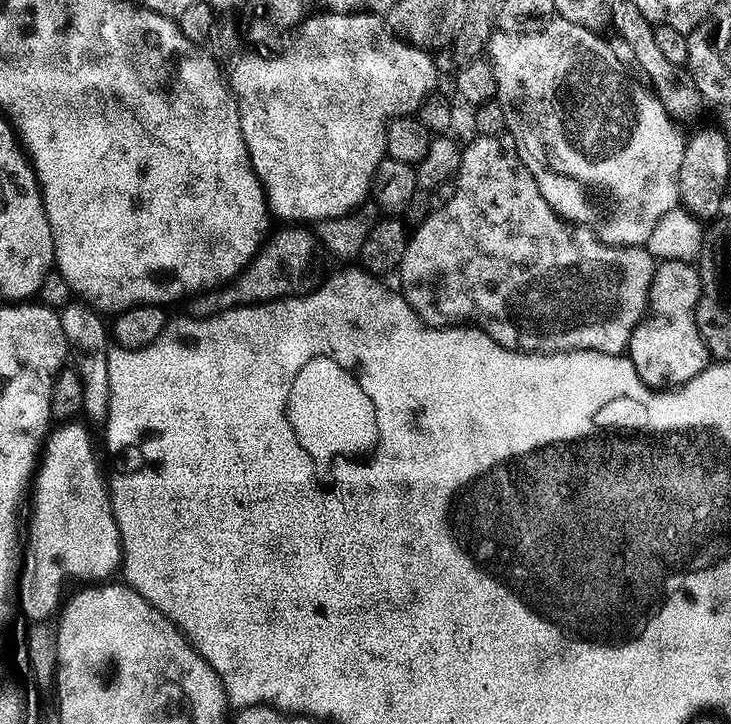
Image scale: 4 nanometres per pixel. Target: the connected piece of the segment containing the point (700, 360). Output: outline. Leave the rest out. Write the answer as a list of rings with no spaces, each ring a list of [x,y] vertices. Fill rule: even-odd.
[[[664,258],[657,263],[656,273],[648,295],[648,311],[644,319],[632,332],[626,349],[626,355],[636,367],[638,378],[647,388],[653,390],[675,390],[681,384],[690,382],[704,368],[709,367],[708,346],[700,336],[696,325],[696,307],[702,295],[700,291],[700,273],[697,265],[684,258]]]

